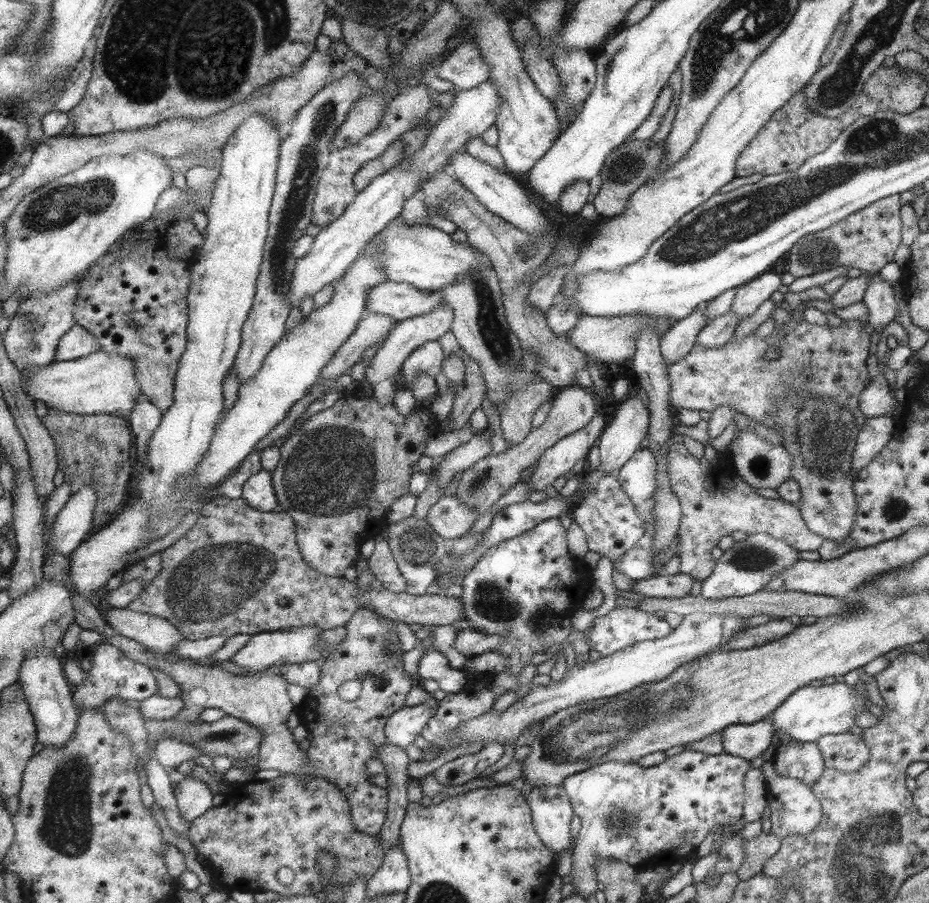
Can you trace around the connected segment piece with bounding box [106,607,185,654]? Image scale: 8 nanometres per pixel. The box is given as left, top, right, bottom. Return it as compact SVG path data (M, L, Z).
M109 607L106 623L119 635L140 642L158 653L174 652L174 648L184 636L170 621L156 615L145 615L126 608Z

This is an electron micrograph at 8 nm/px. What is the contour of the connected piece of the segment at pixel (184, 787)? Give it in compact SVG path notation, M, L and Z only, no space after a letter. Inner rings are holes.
M186 775L175 785L174 793L178 800L180 815L191 824L211 808L211 792L207 790L204 782L194 776Z

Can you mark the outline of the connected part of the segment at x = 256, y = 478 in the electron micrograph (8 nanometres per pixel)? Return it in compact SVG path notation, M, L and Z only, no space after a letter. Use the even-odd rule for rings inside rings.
M261 470L253 474L243 484L242 497L249 507L257 511L275 511L277 510L277 499L273 493L270 473Z

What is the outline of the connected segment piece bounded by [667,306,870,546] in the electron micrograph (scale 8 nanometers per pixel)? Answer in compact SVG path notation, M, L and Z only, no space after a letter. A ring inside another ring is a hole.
M775 306L770 315L774 325L765 337L758 337L753 332L739 338L731 337L723 346L710 349L694 344L691 351L667 366L670 405L676 410L707 412L725 405L768 428L772 428L772 424L778 426L780 445L791 459L790 479L799 486L801 498L798 504L804 523L812 534L820 535L838 546L849 538L856 519L856 494L852 488L855 477L851 476L852 460L849 456L857 436L855 432L861 430L865 422L858 406L859 394L870 383L865 370L865 358L869 356L869 334L856 320L842 321L835 328L804 320L792 323L790 312L780 306ZM772 346L776 346L774 357L764 359Z

